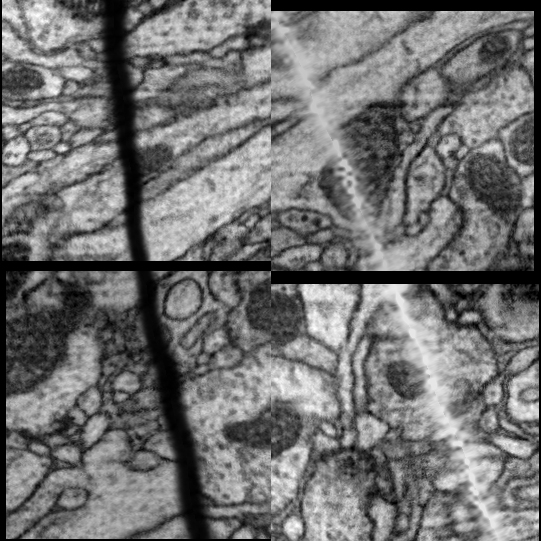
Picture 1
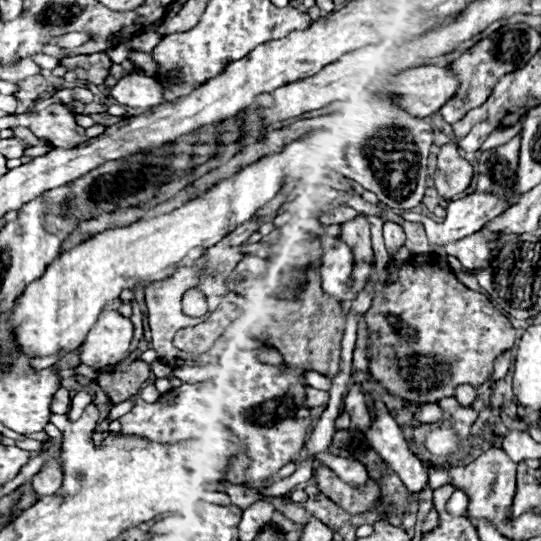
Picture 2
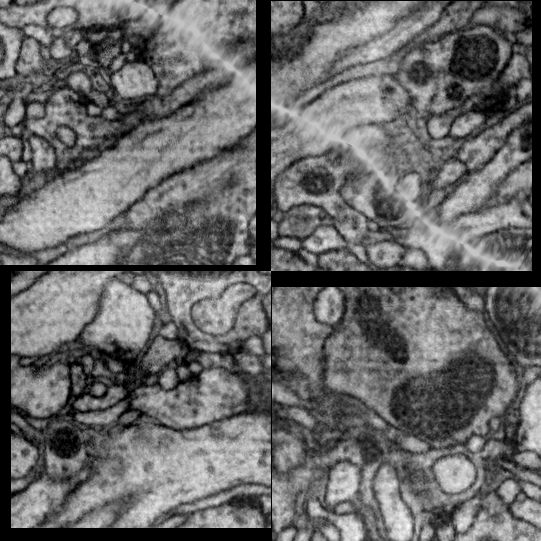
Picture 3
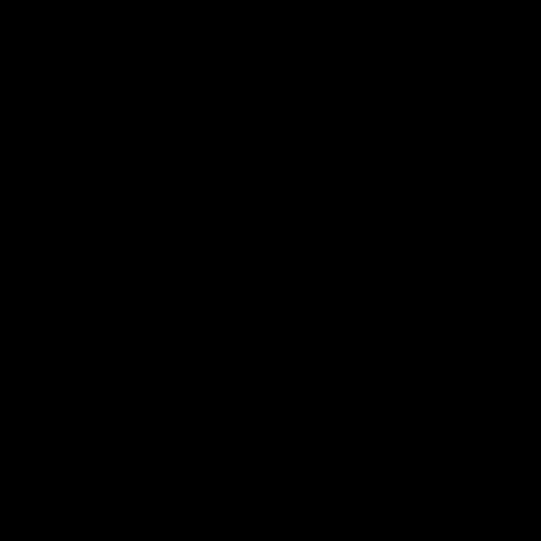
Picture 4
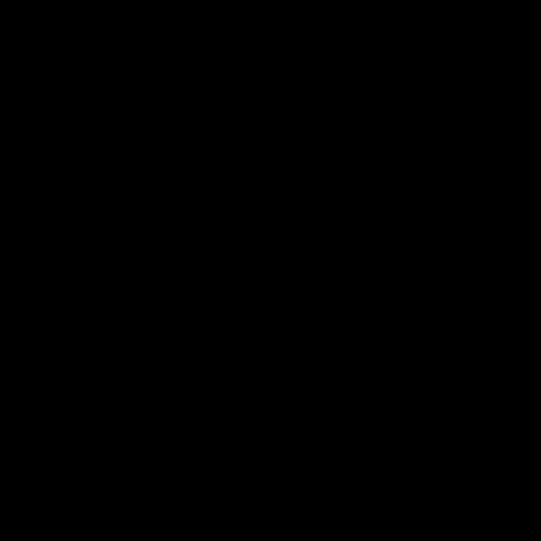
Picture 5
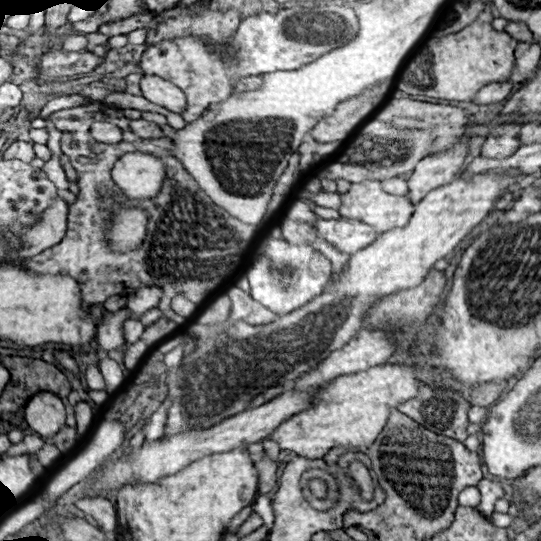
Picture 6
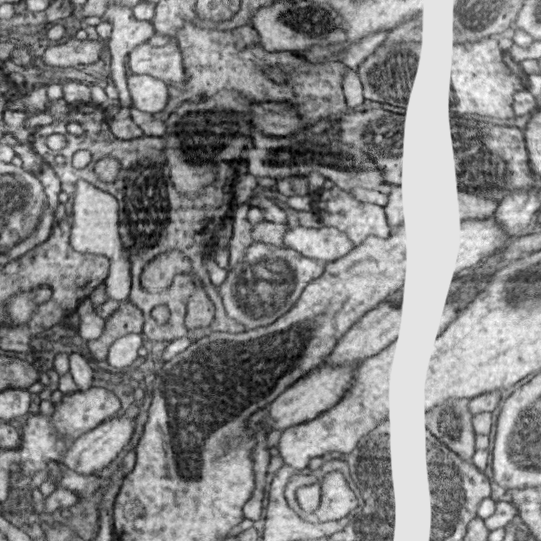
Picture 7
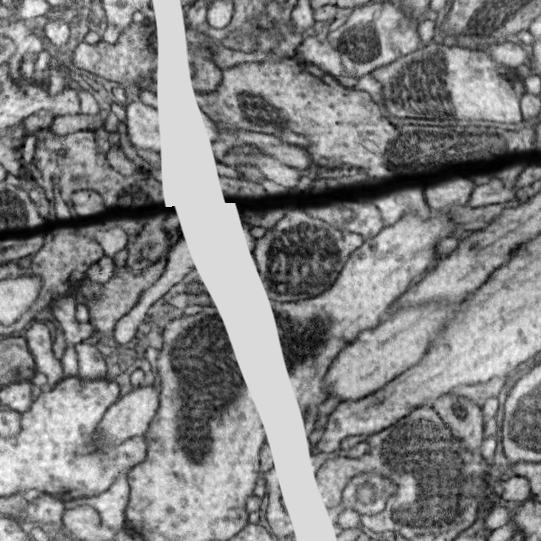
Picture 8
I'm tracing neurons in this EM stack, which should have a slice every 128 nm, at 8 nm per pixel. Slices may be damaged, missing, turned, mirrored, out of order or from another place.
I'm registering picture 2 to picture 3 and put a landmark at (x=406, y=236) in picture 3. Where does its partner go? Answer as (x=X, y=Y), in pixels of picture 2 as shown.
(x=412, y=220)

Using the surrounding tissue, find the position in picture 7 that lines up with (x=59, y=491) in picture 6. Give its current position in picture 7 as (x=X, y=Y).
(x=51, y=503)

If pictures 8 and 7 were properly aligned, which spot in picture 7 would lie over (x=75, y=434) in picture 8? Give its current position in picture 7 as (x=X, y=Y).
(x=74, y=439)

